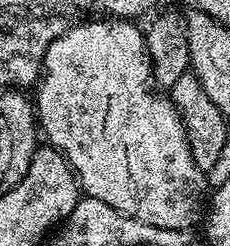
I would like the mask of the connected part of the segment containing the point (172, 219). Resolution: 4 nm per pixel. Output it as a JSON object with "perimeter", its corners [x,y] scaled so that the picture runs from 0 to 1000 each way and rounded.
{"perimeter":[[[435,73],[452,81],[400,81],[387,98],[313,98],[248,163],[217,171],[217,187],[191,224],[191,272],[152,362],[148,435],[165,476],[170,516],[209,549],[204,581],[222,598],[252,606],[296,646],[313,703],[330,715],[335,752],[365,797],[426,805],[426,821],[461,821],[496,854],[513,854],[539,878],[600,886],[626,911],[648,911],[674,927],[717,927],[722,935],[848,931],[848,911],[874,907],[896,862],[896,703],[852,671],[843,642],[826,626],[826,593],[809,561],[800,500],[783,476],[783,451],[748,427],[743,402],[709,370],[670,354],[661,317],[661,256],[643,232],[643,167],[604,93],[557,73]]]}

